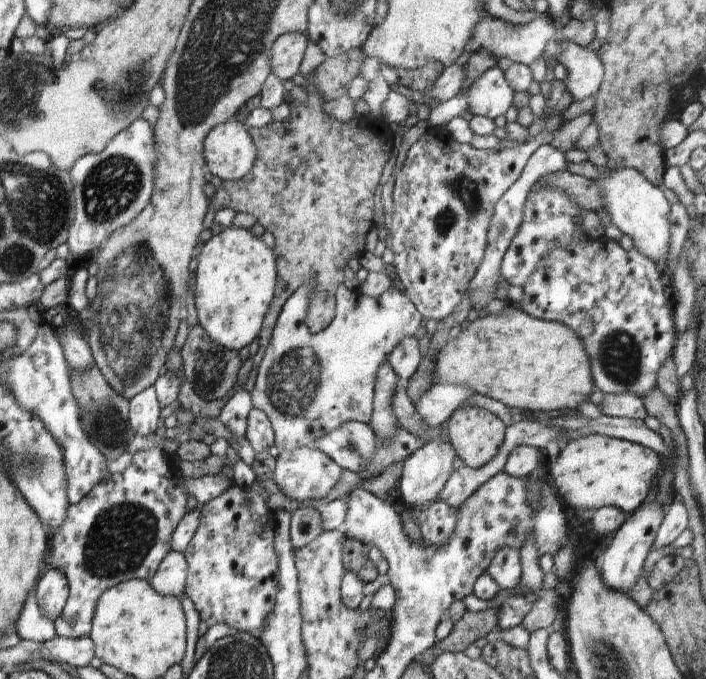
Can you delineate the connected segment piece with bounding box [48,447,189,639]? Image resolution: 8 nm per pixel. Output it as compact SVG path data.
M152 447L135 452L130 466L122 472L110 473L109 475L106 475L100 482L98 482L98 484L94 485L94 488L92 488L92 490L90 490L90 492L88 492L88 494L84 496L80 502L77 502L75 505L68 508L67 518L64 520L62 526L51 533L52 554L49 555L48 562L49 567L58 569L65 574L65 577L68 579L69 586L69 595L67 601L65 602L63 611L60 613L58 618L53 620L56 635L71 639L90 637L92 624L94 622L95 609L98 606L99 598L102 594L104 594L104 592L111 589L113 586L119 585L127 579L144 579L149 581L154 576L154 573L158 570L160 563L164 560L164 557L171 549L171 536L176 528L176 525L185 515L188 496L189 494L183 476L177 471L173 464L167 461L164 450L160 447Z

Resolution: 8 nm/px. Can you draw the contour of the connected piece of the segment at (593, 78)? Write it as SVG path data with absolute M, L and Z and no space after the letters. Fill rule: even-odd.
M560 39L558 43L562 52L554 63L562 64L568 71L563 83L573 100L579 101L595 95L605 75L604 62L598 58L597 51L566 39Z

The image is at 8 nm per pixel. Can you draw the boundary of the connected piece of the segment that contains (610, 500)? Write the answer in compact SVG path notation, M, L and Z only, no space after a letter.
M590 435L584 438L574 439L568 444L562 445L562 449L554 464L551 464L551 484L558 488L558 492L564 500L576 510L598 510L605 506L611 506L632 514L644 502L644 498L650 494L650 486L660 470L660 456L651 448L646 448L638 443L620 440L604 435Z

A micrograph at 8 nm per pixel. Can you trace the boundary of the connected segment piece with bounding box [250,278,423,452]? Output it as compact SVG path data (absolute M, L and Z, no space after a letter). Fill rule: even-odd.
M313 278L306 284L302 285L300 288L296 289L296 292L291 294L291 297L284 303L280 314L278 315L275 327L273 328L273 333L268 345L265 350L263 359L259 364L259 367L255 372L255 383L250 394L252 397L252 404L254 408L262 410L266 416L270 419L274 434L275 441L274 445L279 449L280 452L283 450L294 450L296 447L312 445L313 441L321 436L331 433L332 430L342 426L348 421L360 421L364 424L370 424L371 414L373 413L373 388L375 385L375 378L377 375L377 370L383 362L387 361L387 356L394 350L394 347L402 338L411 337L420 326L420 321L422 320L422 315L416 310L414 303L408 298L406 293L401 293L393 285L383 292L378 298L369 297L362 294L360 290L350 290L343 284L337 288L335 292L335 315L332 317L330 324L324 328L324 330L319 333L312 334L308 331L306 322L304 321L307 315L307 306L311 300L312 292L316 288L315 281Z

